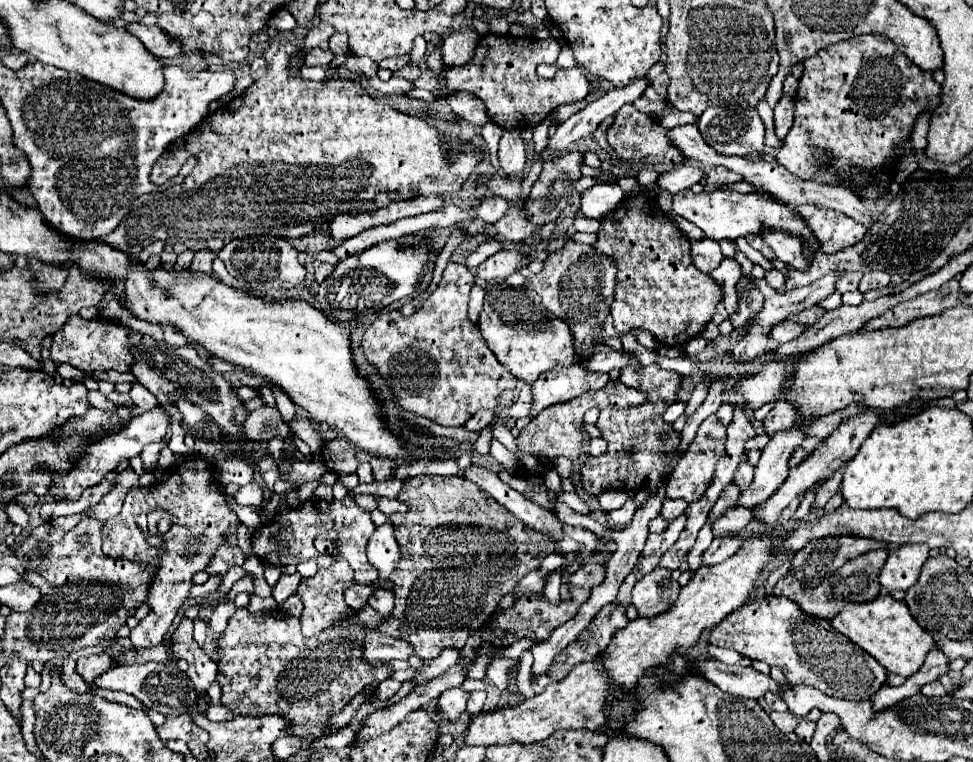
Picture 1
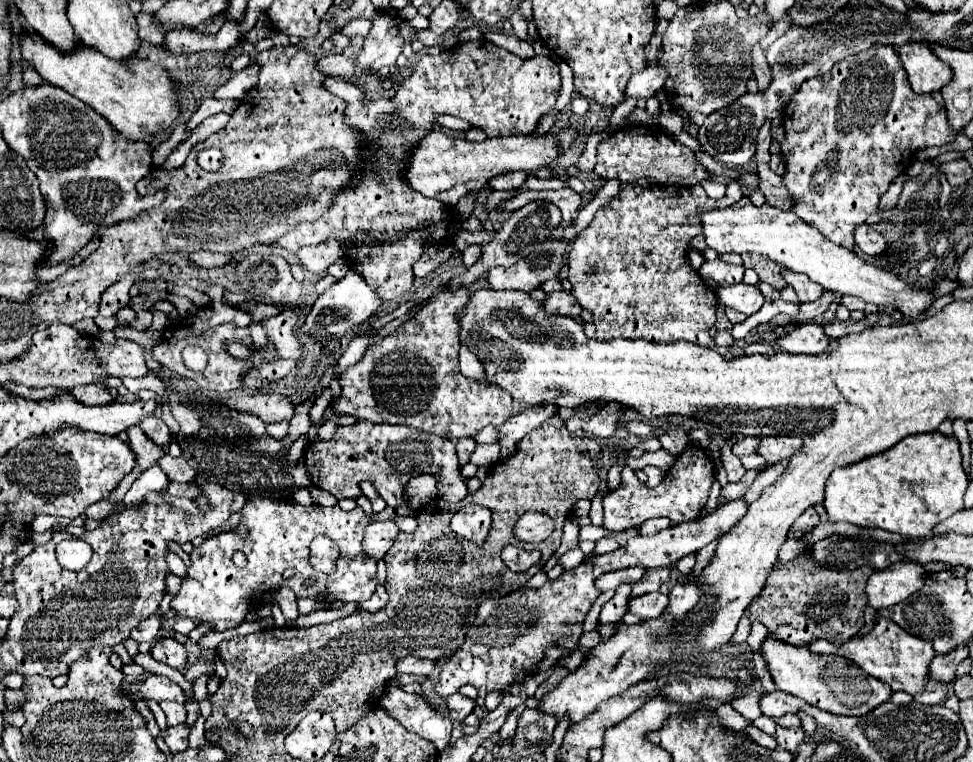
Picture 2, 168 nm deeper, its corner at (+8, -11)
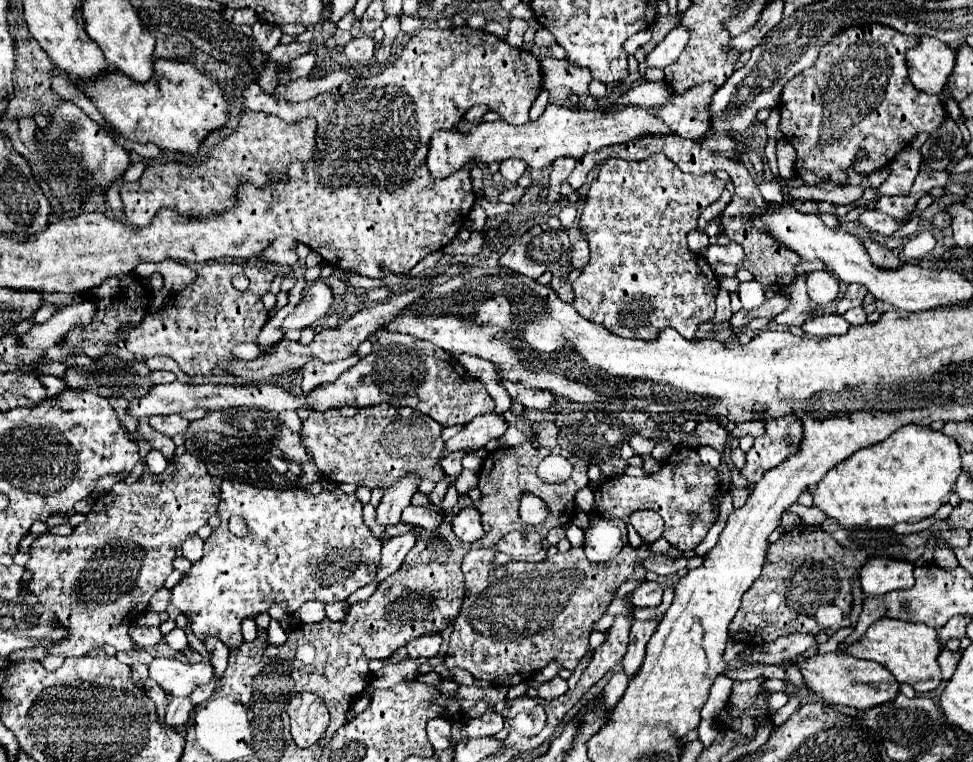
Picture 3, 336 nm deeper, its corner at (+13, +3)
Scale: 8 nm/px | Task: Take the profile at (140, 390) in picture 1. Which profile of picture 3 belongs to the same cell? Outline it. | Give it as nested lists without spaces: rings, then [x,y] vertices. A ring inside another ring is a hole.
[[[151,416],[149,426],[165,436],[175,436],[175,434],[185,434],[189,428],[189,420],[181,416]]]

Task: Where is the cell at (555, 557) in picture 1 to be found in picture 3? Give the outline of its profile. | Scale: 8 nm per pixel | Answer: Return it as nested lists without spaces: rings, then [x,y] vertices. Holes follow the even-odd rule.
[[[573,522],[565,526],[567,532],[567,540],[571,542],[571,546],[583,546],[583,530],[577,528]]]

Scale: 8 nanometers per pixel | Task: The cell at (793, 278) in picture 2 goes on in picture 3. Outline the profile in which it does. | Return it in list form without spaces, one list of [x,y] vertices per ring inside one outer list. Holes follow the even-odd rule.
[[[809,272],[807,274],[809,298],[817,306],[829,306],[839,296],[839,282],[829,272]]]

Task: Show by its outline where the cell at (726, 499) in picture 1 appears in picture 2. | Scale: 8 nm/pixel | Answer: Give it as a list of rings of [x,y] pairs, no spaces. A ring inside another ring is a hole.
[[[748,470],[740,482],[734,482],[734,484],[726,484],[726,486],[722,486],[720,498],[724,498],[724,500],[736,500],[736,498],[742,498],[742,496],[746,494],[748,486],[754,482],[756,474],[758,474],[756,470]]]

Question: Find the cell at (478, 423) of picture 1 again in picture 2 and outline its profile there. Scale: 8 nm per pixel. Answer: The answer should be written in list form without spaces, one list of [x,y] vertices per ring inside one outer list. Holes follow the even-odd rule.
[[[460,438],[456,442],[456,452],[458,452],[458,458],[460,458],[460,466],[464,466],[468,462],[468,456],[474,452],[475,448],[474,438]]]

